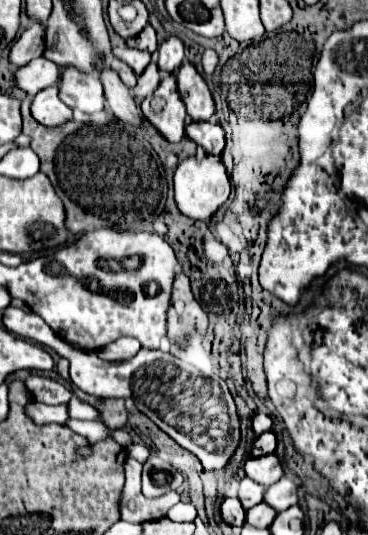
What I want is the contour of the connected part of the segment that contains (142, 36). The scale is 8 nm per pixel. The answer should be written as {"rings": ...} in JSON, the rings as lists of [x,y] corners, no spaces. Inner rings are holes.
{"rings":[[[146,26],[138,36],[134,36],[130,40],[130,46],[132,48],[140,48],[140,50],[146,50],[146,52],[156,52],[156,32],[152,26]]]}

